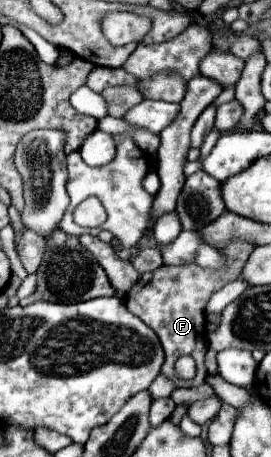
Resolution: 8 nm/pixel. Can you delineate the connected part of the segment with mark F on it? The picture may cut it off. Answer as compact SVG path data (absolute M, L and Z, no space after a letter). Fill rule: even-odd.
M230 242L230 246L226 246L222 252L228 258L228 266L212 272L212 270L202 270L196 264L190 266L160 266L158 270L152 272L152 278L148 282L148 274L142 274L140 280L132 286L132 290L126 296L126 308L138 316L146 326L150 326L158 338L160 344L166 352L166 360L162 364L162 374L174 382L176 388L196 388L200 384L206 382L208 370L204 366L204 354L206 354L206 342L202 340L206 334L206 314L204 308L210 300L210 296L220 290L222 286L226 286L228 282L236 280L238 274L242 272L246 258L250 256L250 250L254 250L254 246L250 246L250 242ZM182 354L190 354L196 360L196 368L198 374L194 380L180 380L174 374L174 362L178 360L178 356Z

